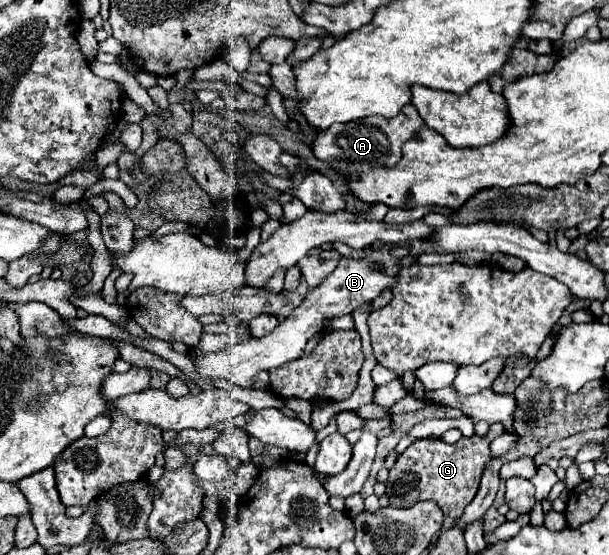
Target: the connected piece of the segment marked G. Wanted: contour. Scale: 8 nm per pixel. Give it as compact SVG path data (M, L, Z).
M490 425L490 433L484 437L470 437L460 439L454 445L444 443L438 437L428 437L414 441L390 469L390 477L386 481L386 495L390 497L392 507L408 509L418 501L432 499L438 503L442 513L450 519L460 519L466 505L476 497L480 479L482 479L482 465L490 459L490 441L504 433L502 425Z

